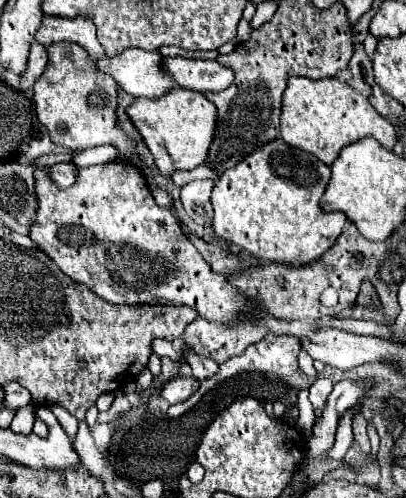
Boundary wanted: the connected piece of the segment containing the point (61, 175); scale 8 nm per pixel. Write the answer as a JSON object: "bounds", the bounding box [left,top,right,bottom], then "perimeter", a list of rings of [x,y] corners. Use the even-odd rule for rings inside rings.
{"bounds":[51,162,77,188],"perimeter":[[[61,162],[51,166],[51,178],[59,188],[69,188],[75,184],[77,176],[77,166],[73,162]]]}

